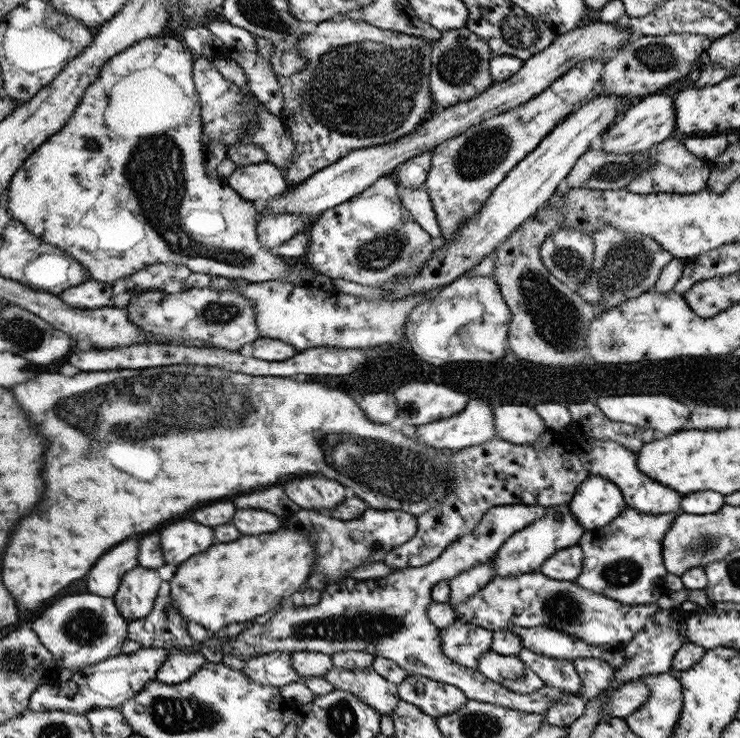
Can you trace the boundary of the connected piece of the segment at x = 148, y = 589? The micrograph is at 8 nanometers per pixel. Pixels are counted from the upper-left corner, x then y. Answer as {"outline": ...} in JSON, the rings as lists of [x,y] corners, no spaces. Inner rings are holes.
{"outline":[[[139,564],[125,574],[120,590],[113,597],[118,611],[128,622],[148,616],[155,606],[161,584],[157,570],[142,568]]]}

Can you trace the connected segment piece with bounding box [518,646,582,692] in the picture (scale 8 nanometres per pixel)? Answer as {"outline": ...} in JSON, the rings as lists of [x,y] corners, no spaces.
{"outline":[[[522,647],[518,657],[532,669],[544,684],[552,688],[560,688],[566,692],[579,692],[582,688],[582,679],[574,667],[571,659],[555,659],[540,655],[528,647]]]}

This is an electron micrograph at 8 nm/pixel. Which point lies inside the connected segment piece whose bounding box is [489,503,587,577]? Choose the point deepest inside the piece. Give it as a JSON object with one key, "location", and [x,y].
{"location":[558,528]}

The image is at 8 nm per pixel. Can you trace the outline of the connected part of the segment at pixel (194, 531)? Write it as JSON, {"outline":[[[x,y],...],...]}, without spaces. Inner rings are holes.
{"outline":[[[176,522],[160,532],[162,550],[166,564],[180,566],[190,556],[208,550],[214,544],[214,532],[208,526],[196,522]]]}

